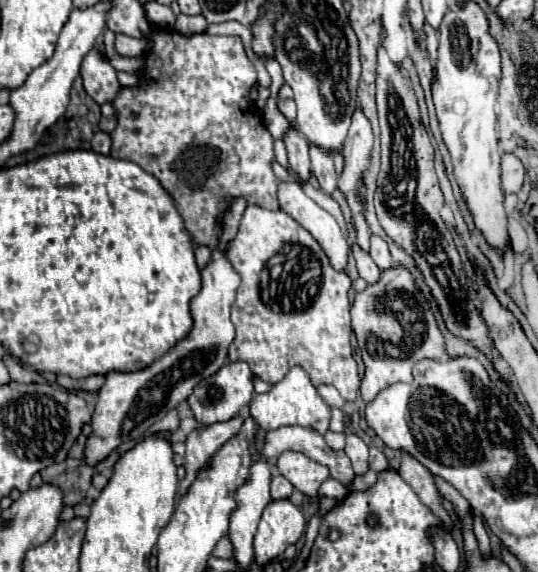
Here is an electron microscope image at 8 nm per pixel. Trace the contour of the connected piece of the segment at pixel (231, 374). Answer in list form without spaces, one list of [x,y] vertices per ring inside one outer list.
[[[244,361],[238,363],[228,363],[224,365],[218,373],[210,375],[208,379],[200,381],[194,389],[194,393],[188,397],[188,405],[194,413],[194,417],[204,423],[204,425],[212,425],[218,421],[228,421],[232,417],[236,417],[242,407],[246,407],[252,399],[254,393],[254,379],[252,379],[252,371]]]

